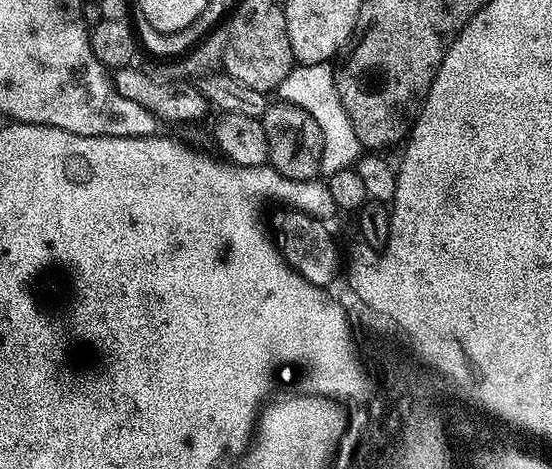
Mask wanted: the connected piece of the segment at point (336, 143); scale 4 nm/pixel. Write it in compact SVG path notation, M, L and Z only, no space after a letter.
M333 63L325 64L299 64L280 82L276 89L279 101L300 106L300 110L308 110L312 114L316 126L320 126L322 135L322 157L320 158L320 173L323 177L336 174L336 170L344 170L355 165L360 153L363 151L362 144L356 138L356 130L352 130L352 122L348 114L344 114L344 106L340 106L340 94L336 90L336 68Z

